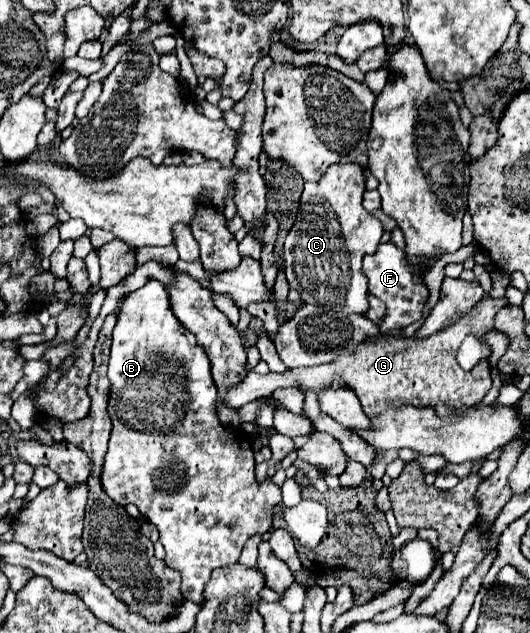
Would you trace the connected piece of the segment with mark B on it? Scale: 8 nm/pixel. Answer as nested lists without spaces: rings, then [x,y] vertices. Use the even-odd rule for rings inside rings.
[[[149,280],[143,288],[131,292],[125,298],[125,304],[119,312],[117,318],[117,326],[113,330],[113,346],[111,346],[111,360],[109,360],[109,372],[107,372],[109,384],[111,384],[111,404],[109,404],[109,412],[111,412],[111,422],[113,422],[113,430],[111,430],[111,440],[109,440],[109,450],[105,456],[105,464],[103,464],[103,474],[101,474],[101,486],[107,492],[109,498],[113,498],[117,504],[125,506],[125,504],[135,504],[139,508],[139,512],[157,526],[159,534],[161,534],[161,544],[165,546],[165,564],[169,568],[175,568],[181,572],[181,592],[187,600],[193,602],[201,602],[203,600],[203,588],[211,576],[211,570],[219,568],[219,566],[229,566],[235,564],[239,560],[239,554],[243,550],[243,544],[247,542],[249,536],[253,534],[265,534],[271,528],[271,520],[273,520],[273,506],[281,504],[281,490],[279,486],[275,486],[271,480],[267,482],[257,482],[255,480],[255,460],[253,460],[253,450],[251,450],[251,438],[239,430],[225,430],[223,424],[219,422],[217,414],[215,414],[215,398],[217,398],[217,388],[213,384],[211,378],[211,368],[209,368],[209,358],[205,354],[205,350],[195,342],[195,334],[189,332],[173,314],[171,310],[171,300],[169,300],[169,292],[165,288],[165,284],[157,282],[157,280]]]

